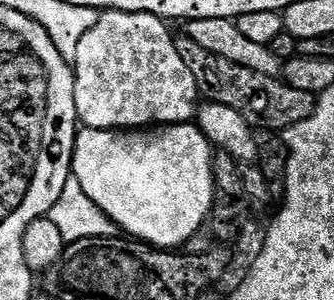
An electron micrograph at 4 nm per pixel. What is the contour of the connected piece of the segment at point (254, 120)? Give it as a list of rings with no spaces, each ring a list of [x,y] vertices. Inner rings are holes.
[[[188,36],[178,37],[177,47],[183,64],[187,64],[191,76],[195,76],[200,97],[239,112],[239,116],[243,116],[243,120],[247,120],[247,124],[258,131],[284,132],[307,120],[307,116],[311,116],[317,108],[316,94],[299,92],[299,88],[291,88],[281,78],[263,76],[263,72],[251,72],[251,68],[243,68],[243,64],[231,64],[231,60],[223,60],[223,56],[207,52],[207,48],[195,44],[195,40]]]

